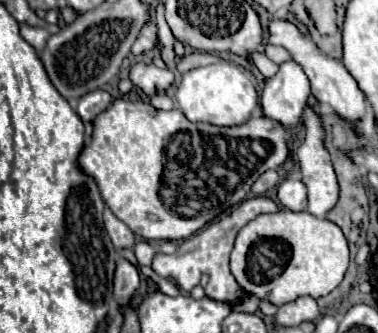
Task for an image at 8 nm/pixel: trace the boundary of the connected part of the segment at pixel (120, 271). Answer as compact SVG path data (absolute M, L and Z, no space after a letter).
M118 259L116 273L114 273L114 297L116 297L118 305L128 307L130 299L134 297L138 287L140 287L138 269L130 261Z

